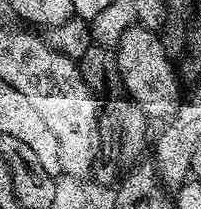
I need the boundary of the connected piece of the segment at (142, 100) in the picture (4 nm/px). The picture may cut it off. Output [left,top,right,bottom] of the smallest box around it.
[116,22,180,122]

